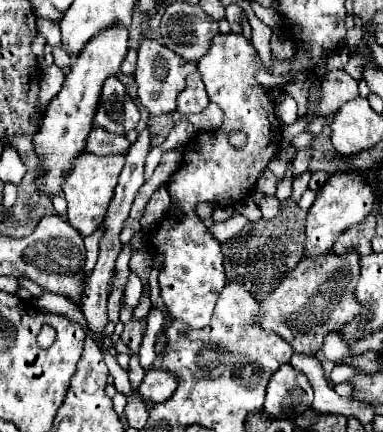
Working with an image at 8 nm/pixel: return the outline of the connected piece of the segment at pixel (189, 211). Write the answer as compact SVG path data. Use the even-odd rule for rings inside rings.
M217 34L211 40L207 54L199 60L199 72L209 100L221 106L225 120L219 130L199 132L183 148L189 160L181 162L179 170L167 184L171 208L159 224L159 230L155 230L149 238L149 250L163 256L163 268L159 270L157 280L167 312L173 320L181 320L191 328L205 328L209 324L217 296L227 282L221 244L209 228L203 226L195 206L203 200L229 206L249 198L261 172L281 148L283 138L281 124L273 112L273 90L257 82L257 70L265 70L265 64L243 34ZM235 132L247 134L245 146L231 146L229 138Z

